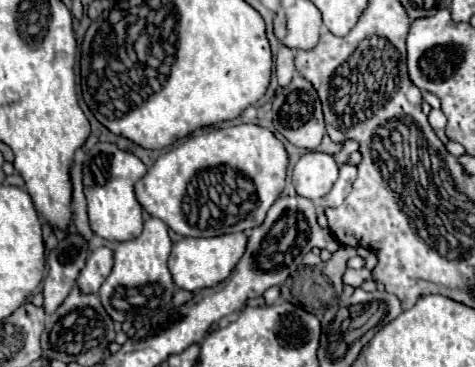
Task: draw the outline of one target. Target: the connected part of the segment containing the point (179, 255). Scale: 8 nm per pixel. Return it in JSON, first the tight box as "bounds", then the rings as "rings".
{"bounds":[168,232,248,292],"rings":[[[244,232],[224,234],[216,238],[182,238],[172,246],[168,260],[174,284],[188,292],[220,284],[222,280],[226,280],[226,276],[230,276],[234,264],[238,264],[238,260],[242,258],[242,252],[246,252],[246,240],[248,236]]]}

